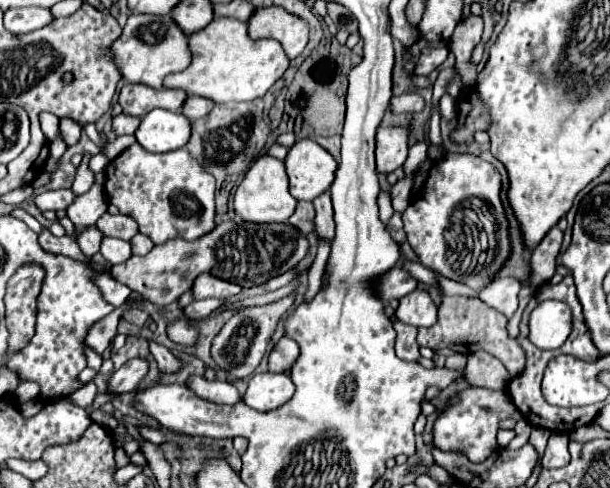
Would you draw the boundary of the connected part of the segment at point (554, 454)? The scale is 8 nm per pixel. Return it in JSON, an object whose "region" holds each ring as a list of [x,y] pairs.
{"region":[[[553,432],[549,436],[549,442],[547,442],[547,448],[545,448],[545,454],[541,458],[541,464],[543,468],[561,468],[569,462],[569,450],[567,450],[567,444],[569,444],[569,436],[563,434],[563,432]]]}

